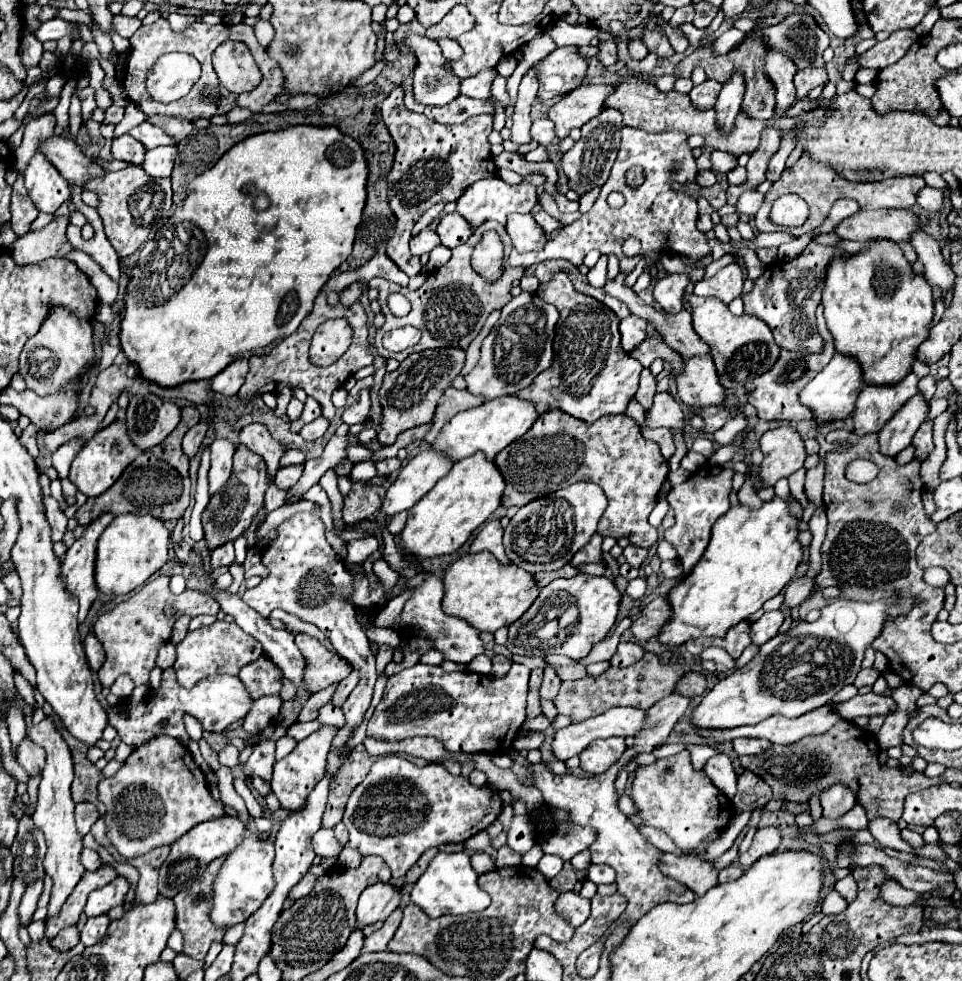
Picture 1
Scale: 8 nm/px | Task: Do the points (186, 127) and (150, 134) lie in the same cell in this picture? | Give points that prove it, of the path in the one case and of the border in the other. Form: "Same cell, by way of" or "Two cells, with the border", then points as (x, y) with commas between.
Two cells, with the border (147, 120), (154, 125), (159, 125), (168, 135), (174, 137), (178, 143)

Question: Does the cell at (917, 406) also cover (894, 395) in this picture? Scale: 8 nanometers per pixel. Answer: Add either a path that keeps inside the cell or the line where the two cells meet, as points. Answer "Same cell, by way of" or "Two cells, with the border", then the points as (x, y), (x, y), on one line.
Two cells, with the border (878, 432), (894, 416), (894, 413), (899, 411), (900, 407), (903, 407), (904, 403), (911, 399), (919, 390)

